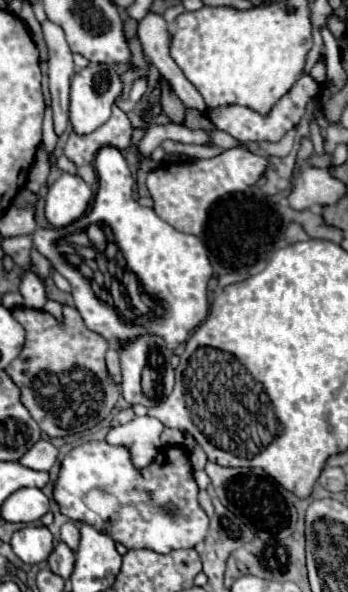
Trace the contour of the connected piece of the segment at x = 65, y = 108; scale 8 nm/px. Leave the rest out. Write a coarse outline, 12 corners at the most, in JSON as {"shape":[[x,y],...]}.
{"shape":[[45,21],[55,133],[69,127],[73,53],[59,25]]}

